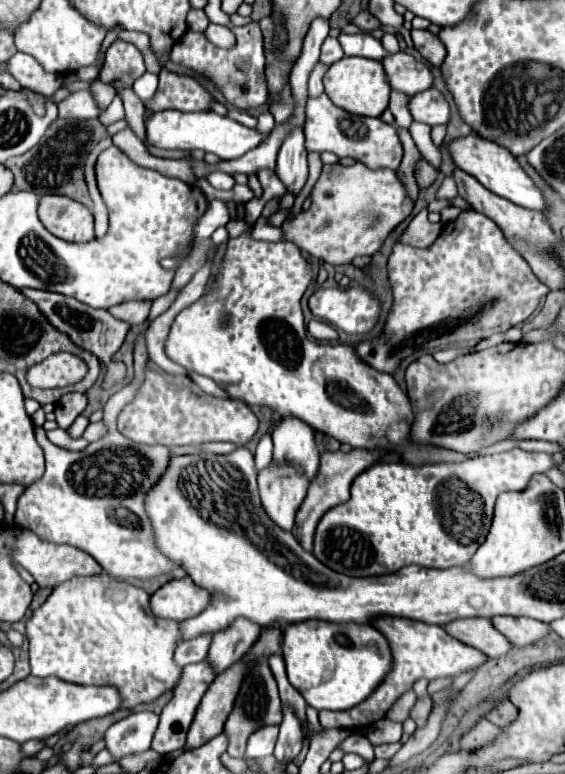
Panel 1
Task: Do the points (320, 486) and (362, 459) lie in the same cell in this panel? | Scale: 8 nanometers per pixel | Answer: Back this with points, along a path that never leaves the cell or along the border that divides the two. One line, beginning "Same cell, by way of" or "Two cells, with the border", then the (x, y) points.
Same cell, by way of (343, 481)

